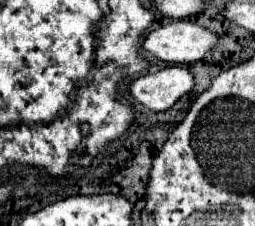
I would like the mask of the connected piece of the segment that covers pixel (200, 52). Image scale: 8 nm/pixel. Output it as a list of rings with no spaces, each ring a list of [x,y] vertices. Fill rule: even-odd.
[[[174,21],[150,31],[142,47],[162,61],[190,65],[212,53],[218,41],[220,37],[216,33],[194,21]]]

